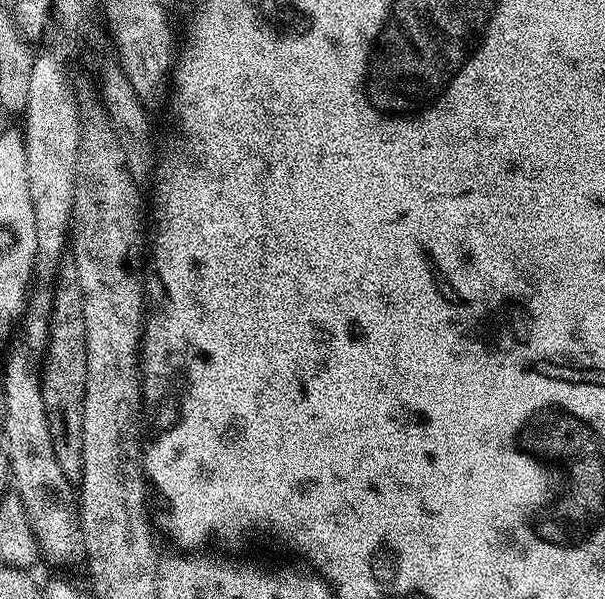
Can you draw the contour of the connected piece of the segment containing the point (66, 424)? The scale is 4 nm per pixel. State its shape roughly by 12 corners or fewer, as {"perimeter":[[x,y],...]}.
{"perimeter":[[72,264],[58,269],[39,375],[55,457],[83,472],[87,348]]}

